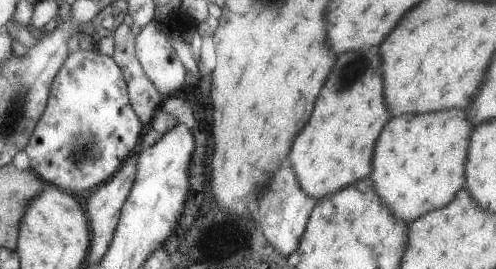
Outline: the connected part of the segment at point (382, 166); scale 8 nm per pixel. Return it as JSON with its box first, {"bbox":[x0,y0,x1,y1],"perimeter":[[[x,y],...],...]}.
{"bbox":[373,108,473,222],"perimeter":[[[458,108],[430,112],[430,114],[406,114],[396,116],[386,126],[386,134],[381,134],[373,157],[373,172],[378,194],[394,216],[406,222],[414,221],[421,214],[428,213],[446,206],[454,194],[465,188],[465,166],[468,164],[469,143],[472,141],[473,124],[468,120],[468,114]]]}

